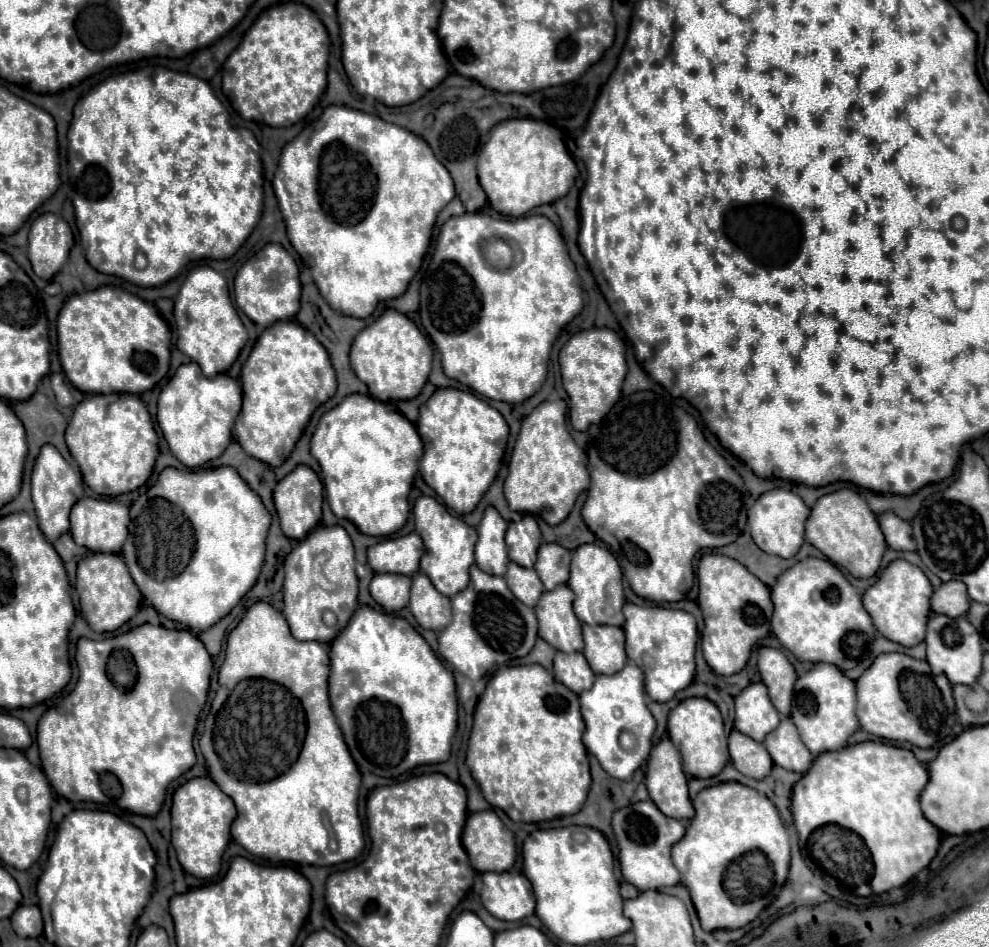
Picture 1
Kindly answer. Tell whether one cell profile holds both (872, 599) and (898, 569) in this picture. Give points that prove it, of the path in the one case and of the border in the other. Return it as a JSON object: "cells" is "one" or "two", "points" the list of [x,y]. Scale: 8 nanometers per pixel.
{"cells":"one","points":[[879,596]]}

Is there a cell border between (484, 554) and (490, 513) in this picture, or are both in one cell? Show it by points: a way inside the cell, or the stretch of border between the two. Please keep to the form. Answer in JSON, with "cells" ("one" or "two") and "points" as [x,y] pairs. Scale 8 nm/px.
{"cells":"one","points":[[487,534]]}

